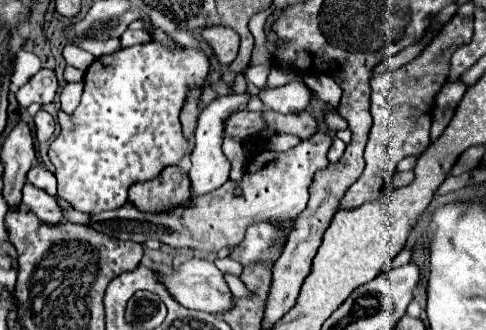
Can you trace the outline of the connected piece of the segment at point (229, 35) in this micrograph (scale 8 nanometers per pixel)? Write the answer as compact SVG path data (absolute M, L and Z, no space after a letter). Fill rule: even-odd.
M211 26L203 30L203 38L211 44L215 50L219 62L223 66L229 66L239 52L239 34L233 28L227 26Z

